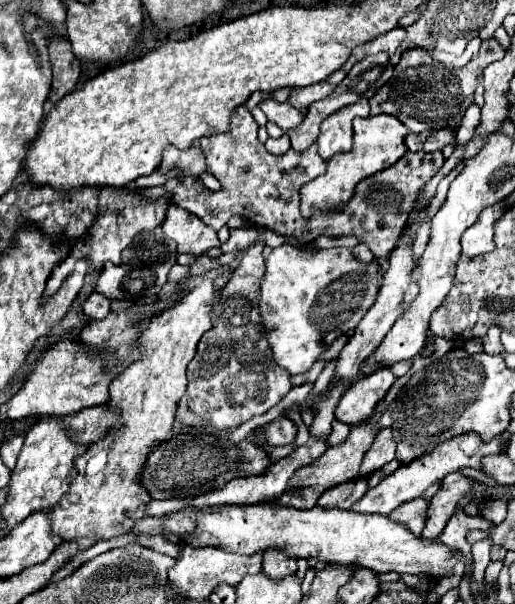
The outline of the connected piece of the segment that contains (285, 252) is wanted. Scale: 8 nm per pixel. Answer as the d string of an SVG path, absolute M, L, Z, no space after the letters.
M280 245L272 249L266 259L266 275L262 277L262 295L260 309L264 317L264 329L268 331L268 343L274 351L274 359L280 367L284 367L290 375L306 373L314 361L330 347L334 339L352 331L362 315L374 305L378 295L378 263L364 263L352 255L350 247L330 247L320 251L304 251L292 245Z

